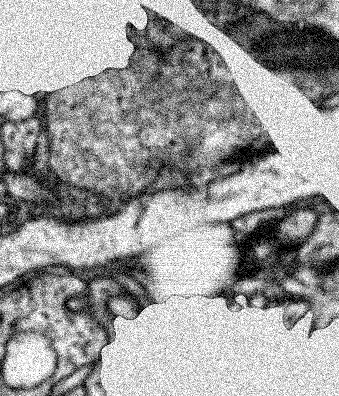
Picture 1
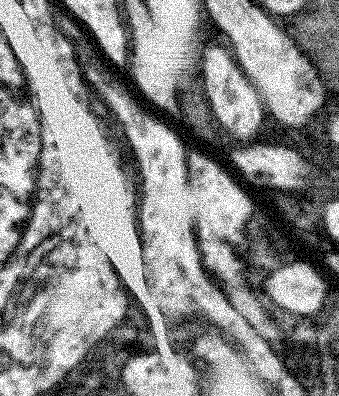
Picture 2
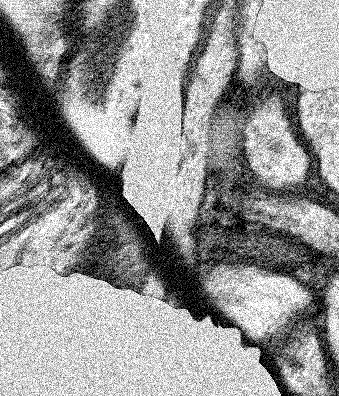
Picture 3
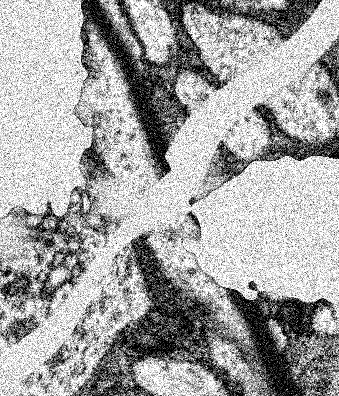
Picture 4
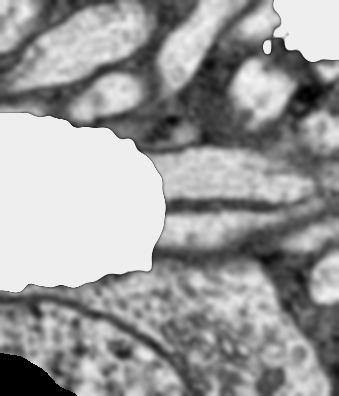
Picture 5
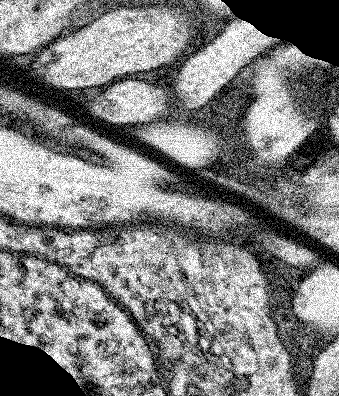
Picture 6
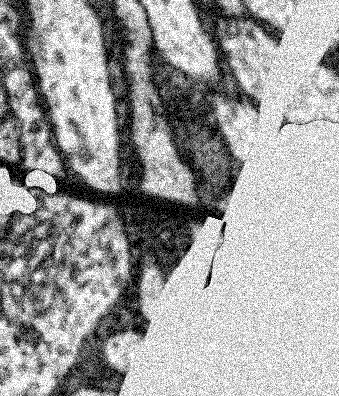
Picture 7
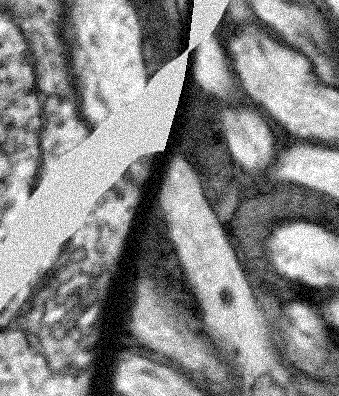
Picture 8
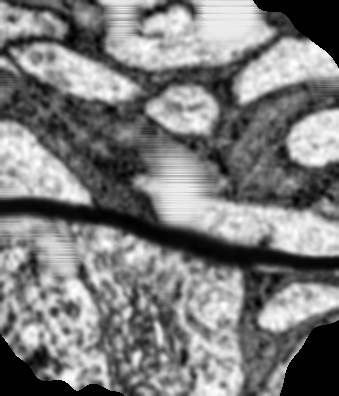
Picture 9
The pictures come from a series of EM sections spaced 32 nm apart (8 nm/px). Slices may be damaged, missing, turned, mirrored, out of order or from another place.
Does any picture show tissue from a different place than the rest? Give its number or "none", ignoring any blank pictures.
1

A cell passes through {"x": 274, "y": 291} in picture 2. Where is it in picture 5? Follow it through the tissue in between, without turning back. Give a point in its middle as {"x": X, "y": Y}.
{"x": 331, "y": 126}

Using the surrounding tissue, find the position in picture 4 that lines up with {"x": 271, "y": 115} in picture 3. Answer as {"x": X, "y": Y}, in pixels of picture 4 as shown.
{"x": 185, "y": 74}

